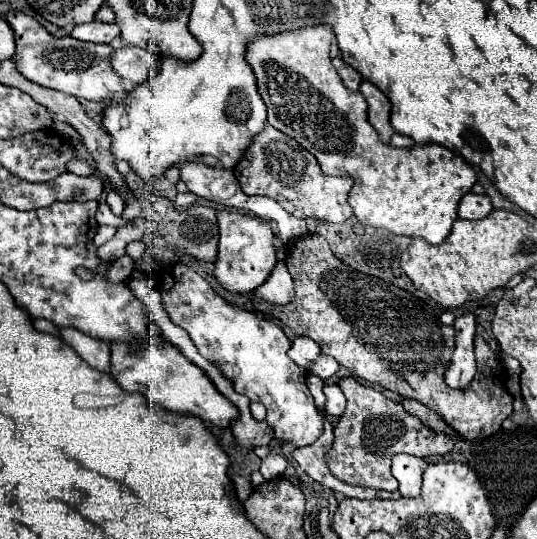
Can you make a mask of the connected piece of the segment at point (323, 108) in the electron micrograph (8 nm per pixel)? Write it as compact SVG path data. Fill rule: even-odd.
M307 26L301 30L287 30L279 34L261 34L247 44L245 60L253 68L257 78L257 90L267 106L267 122L277 122L283 106L293 106L293 140L309 150L321 170L333 176L349 176L355 180L351 194L353 214L373 228L385 228L401 236L425 238L429 244L441 244L457 218L459 200L473 188L477 174L471 164L441 144L415 144L413 148L393 148L383 144L377 130L367 120L367 102L359 92L343 86L337 70L333 68L330 47L336 36L331 26ZM343 126L347 128L347 140L343 140Z

